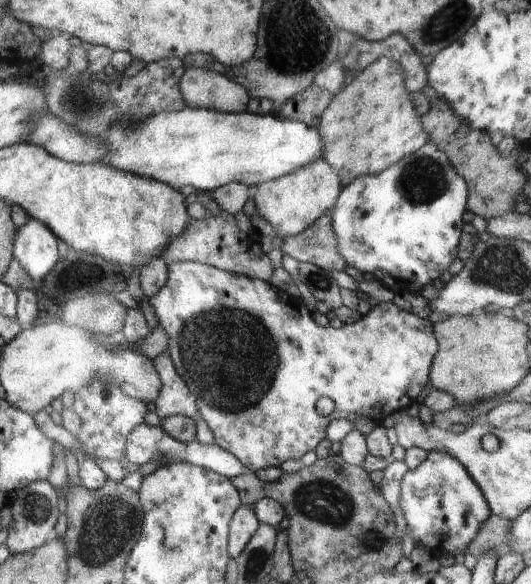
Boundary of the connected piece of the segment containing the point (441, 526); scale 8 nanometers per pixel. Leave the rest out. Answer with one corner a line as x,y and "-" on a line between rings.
428,451
427,458
417,468
408,469
401,483
399,506
416,544
437,557
466,552
484,522
493,515
477,485
465,466
447,451

